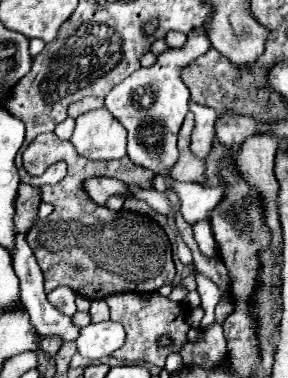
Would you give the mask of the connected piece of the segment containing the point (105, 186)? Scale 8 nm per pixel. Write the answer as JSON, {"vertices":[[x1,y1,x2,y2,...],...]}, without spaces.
{"vertices":[[90,178,90,180,84,182,84,188,86,188,88,196,100,206,106,206,106,202,112,196,118,196,118,198,124,198,124,200,136,198,124,182,114,180,114,178]]}

